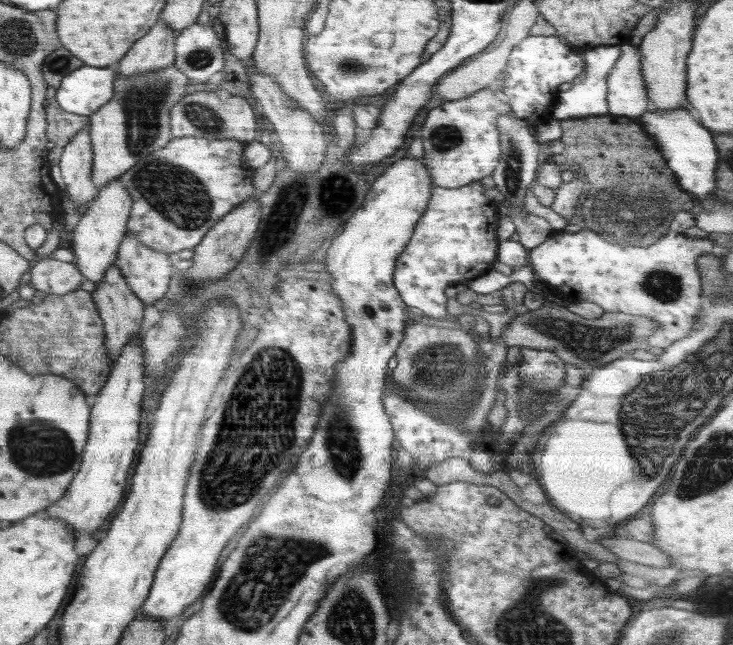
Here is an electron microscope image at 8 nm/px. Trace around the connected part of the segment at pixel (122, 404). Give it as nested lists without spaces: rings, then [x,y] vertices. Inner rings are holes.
[[[140,336],[134,341],[130,341],[130,346],[126,346],[116,360],[107,379],[107,384],[93,399],[94,405],[92,421],[90,422],[89,444],[84,450],[84,460],[80,472],[73,478],[73,483],[69,485],[68,492],[60,501],[54,502],[48,509],[45,509],[48,518],[56,518],[64,522],[72,534],[78,538],[82,534],[94,534],[104,520],[110,516],[110,512],[120,504],[122,492],[126,488],[126,478],[128,470],[134,460],[134,450],[138,446],[138,420],[140,420],[140,398],[144,394],[144,378],[142,378],[142,365],[144,365],[144,354],[142,354],[142,344]]]

